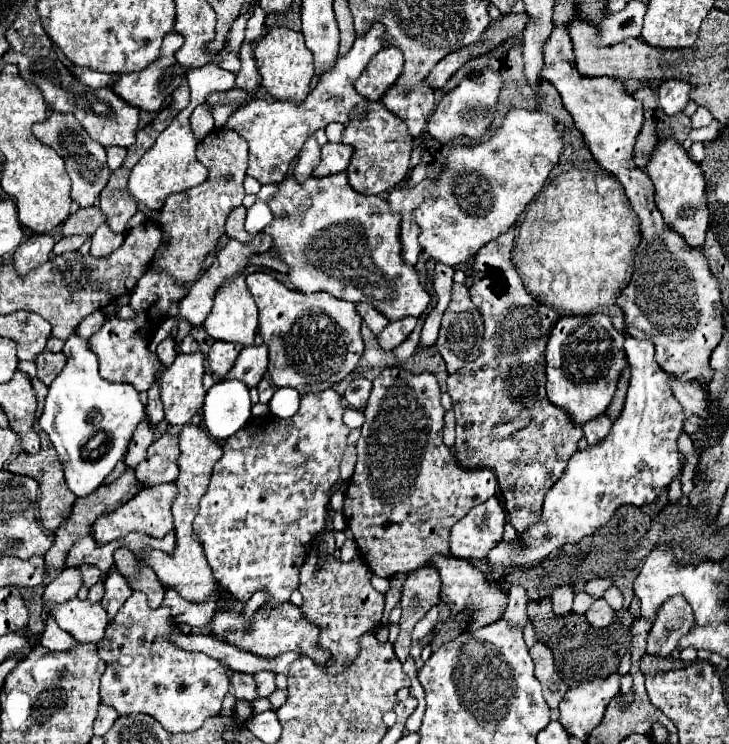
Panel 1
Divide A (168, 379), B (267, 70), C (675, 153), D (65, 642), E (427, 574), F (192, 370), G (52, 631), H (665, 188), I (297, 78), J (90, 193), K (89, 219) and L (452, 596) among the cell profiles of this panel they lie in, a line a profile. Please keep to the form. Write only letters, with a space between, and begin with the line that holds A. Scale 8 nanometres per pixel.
A F
B I
C H
D G
E
J
K
L

